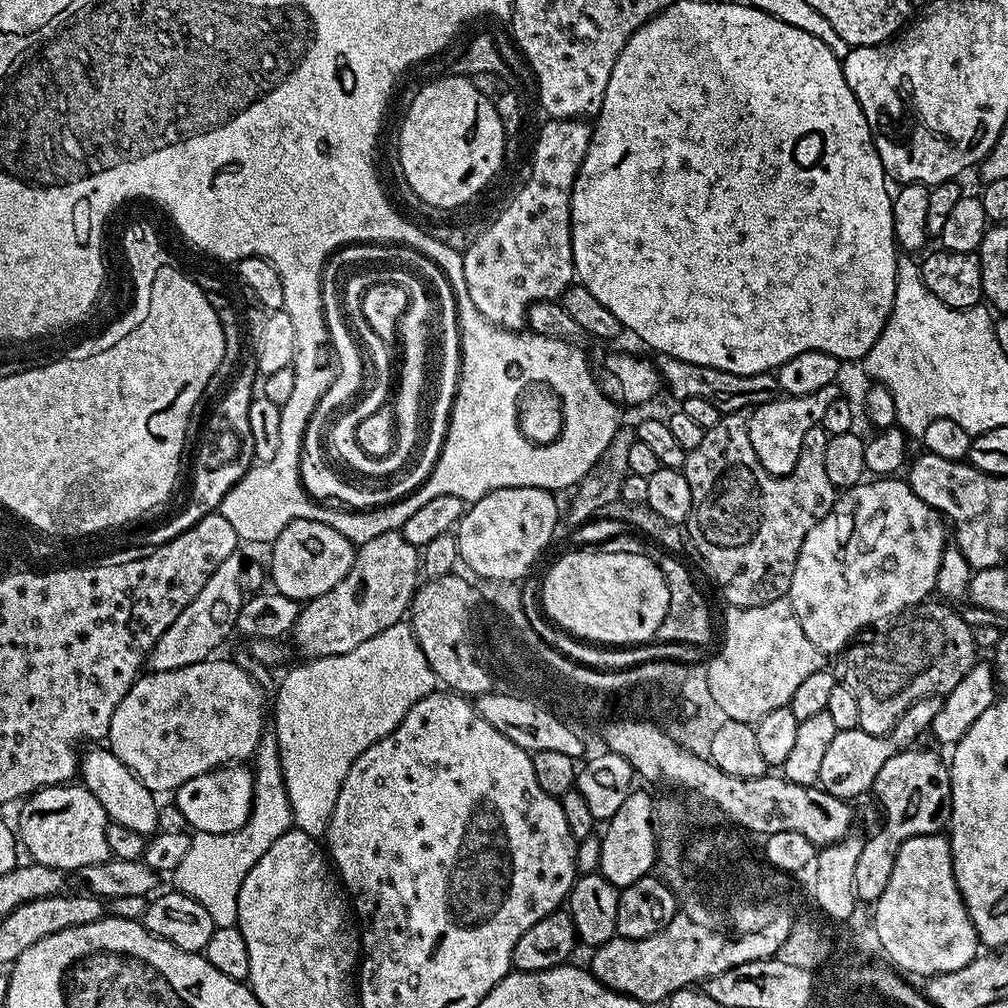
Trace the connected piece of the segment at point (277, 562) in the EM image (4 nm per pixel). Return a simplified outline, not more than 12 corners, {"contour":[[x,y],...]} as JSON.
{"contour":[[322,522],[270,545],[271,587],[301,602],[346,578],[357,545]]}

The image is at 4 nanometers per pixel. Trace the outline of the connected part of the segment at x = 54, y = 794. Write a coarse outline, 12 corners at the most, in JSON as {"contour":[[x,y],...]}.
{"contour":[[83,783],[19,805],[18,840],[42,866],[109,859],[110,823]]}

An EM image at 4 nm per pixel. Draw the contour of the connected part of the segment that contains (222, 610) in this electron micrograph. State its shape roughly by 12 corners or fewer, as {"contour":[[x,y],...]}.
{"contour":[[230,554],[170,622],[153,672],[209,659],[236,632],[246,560]]}

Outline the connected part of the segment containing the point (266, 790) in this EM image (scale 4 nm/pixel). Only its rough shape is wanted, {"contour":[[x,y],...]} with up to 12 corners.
{"contour":[[275,729],[252,759],[250,818],[196,832],[172,873],[215,927],[235,927],[246,874],[293,827]]}

